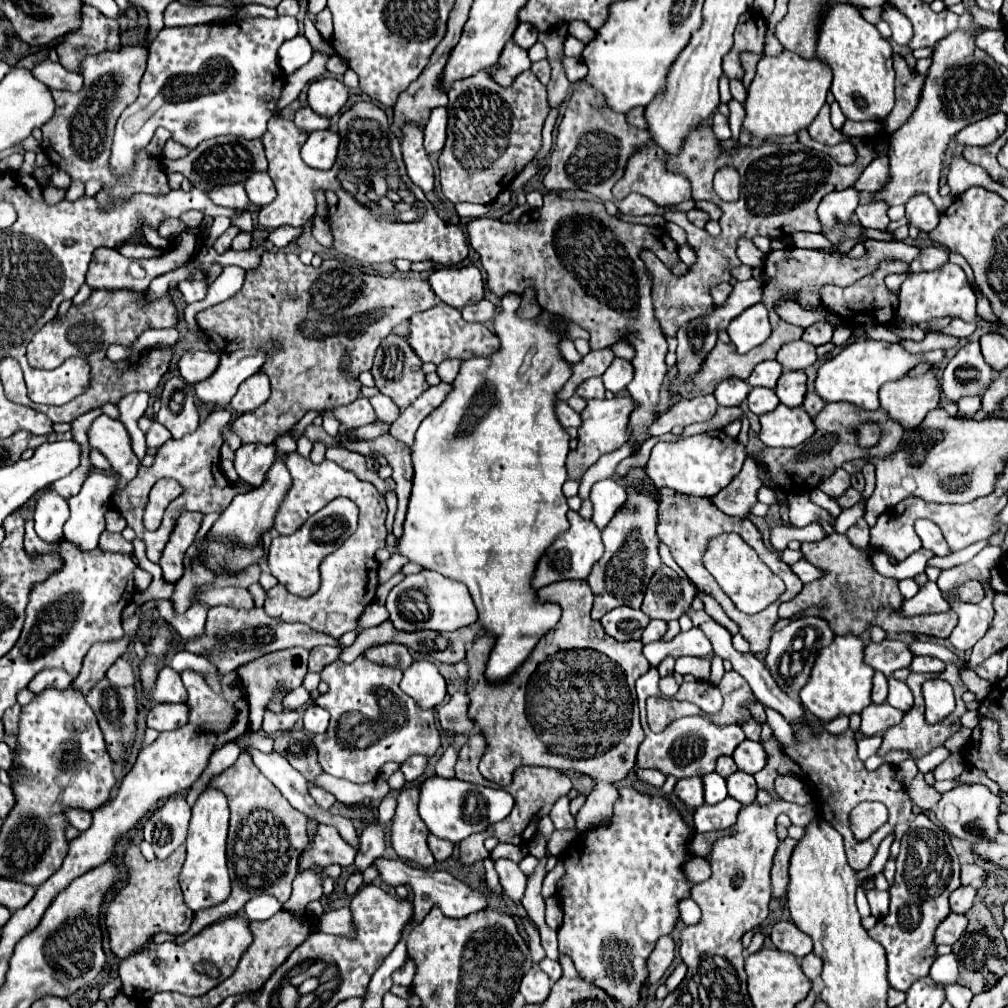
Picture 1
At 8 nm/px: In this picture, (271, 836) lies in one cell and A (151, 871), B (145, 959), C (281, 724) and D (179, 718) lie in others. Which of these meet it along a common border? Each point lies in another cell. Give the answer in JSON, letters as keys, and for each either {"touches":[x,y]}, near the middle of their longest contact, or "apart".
{"A":{"touches":[174,934]},"B":{"touches":[195,933]},"C":"apart","D":"apart"}

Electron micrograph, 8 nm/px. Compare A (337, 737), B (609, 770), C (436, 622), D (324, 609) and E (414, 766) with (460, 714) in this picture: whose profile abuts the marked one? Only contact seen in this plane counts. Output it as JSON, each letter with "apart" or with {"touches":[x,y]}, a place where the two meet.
{"A":{"touches":[437,722]},"B":{"touches":[467,708]},"C":"apart","D":"apart","E":"apart"}

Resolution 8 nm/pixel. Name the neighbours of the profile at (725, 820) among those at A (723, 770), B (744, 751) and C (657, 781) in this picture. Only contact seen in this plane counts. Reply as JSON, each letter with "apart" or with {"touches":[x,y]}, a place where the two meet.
{"A":"apart","B":"apart","C":"apart"}

